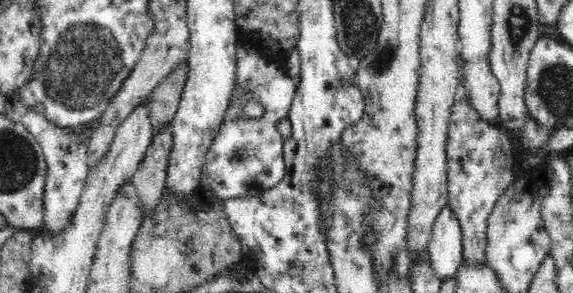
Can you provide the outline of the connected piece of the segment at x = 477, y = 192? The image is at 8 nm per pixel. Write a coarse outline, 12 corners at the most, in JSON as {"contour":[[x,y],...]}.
{"contour":[[456,97],[447,199],[463,262],[486,260],[488,218],[515,180],[505,129]]}

